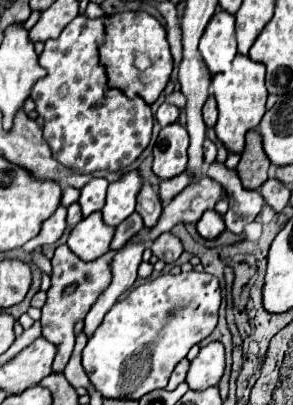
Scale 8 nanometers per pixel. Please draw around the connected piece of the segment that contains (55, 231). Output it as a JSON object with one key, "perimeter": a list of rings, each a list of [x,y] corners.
{"perimeter":[[[58,206],[58,210],[42,224],[42,232],[24,244],[21,249],[25,252],[40,250],[46,244],[56,242],[64,230],[66,230],[66,208]]]}

